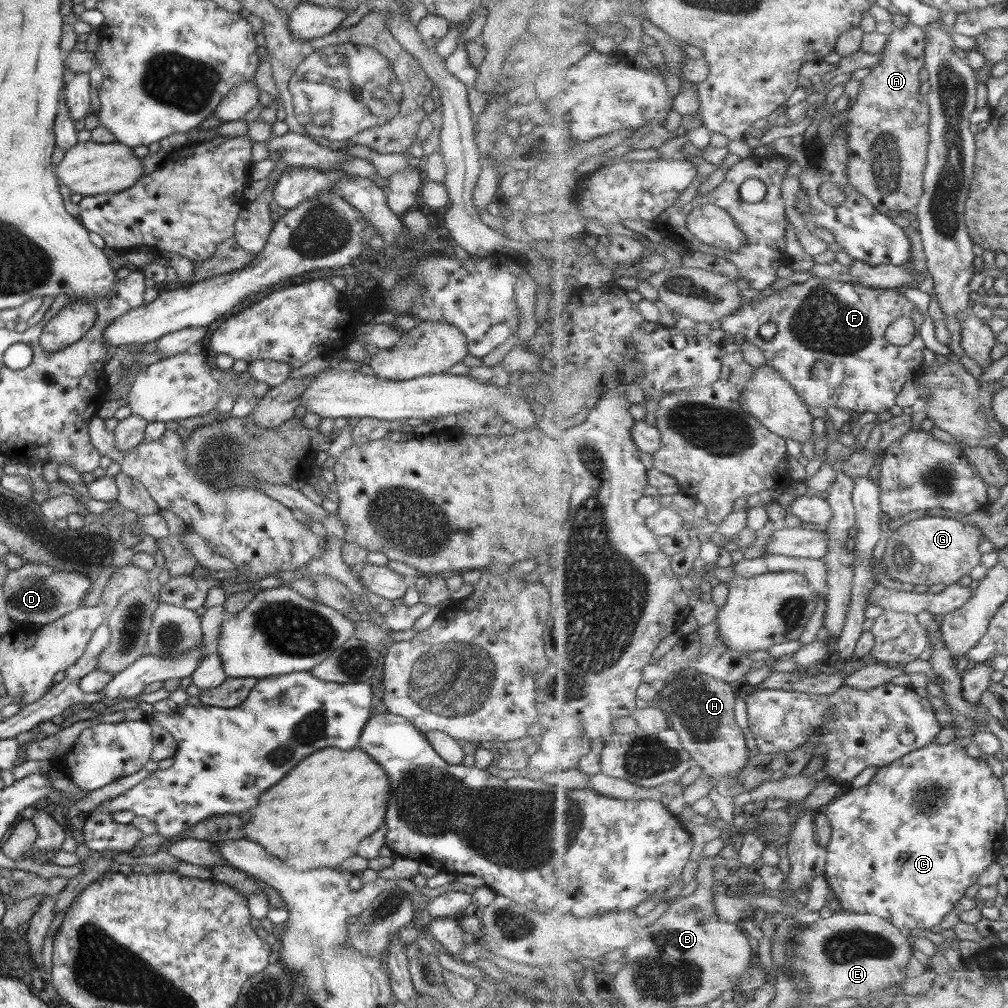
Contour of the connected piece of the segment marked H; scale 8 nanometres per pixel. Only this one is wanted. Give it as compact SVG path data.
M694 669L675 672L660 686L660 698L654 705L667 713L668 726L678 732L683 747L694 764L702 768L702 776L725 778L740 774L747 766L749 750L741 726L735 722L735 697L740 687Z

